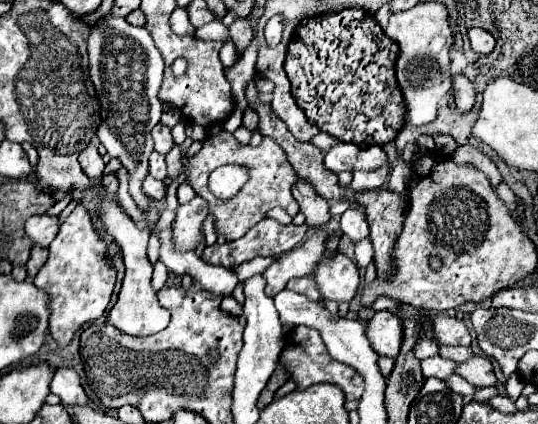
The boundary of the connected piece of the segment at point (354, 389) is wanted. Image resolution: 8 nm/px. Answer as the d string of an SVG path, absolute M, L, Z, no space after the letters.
M295 327L293 333L287 335L287 343L285 343L285 349L279 357L279 363L287 371L289 379L297 385L297 389L307 389L315 383L333 383L333 385L339 385L343 389L343 393L349 401L359 399L363 395L363 377L359 377L359 373L355 369L335 361L327 353L327 347L323 345L321 333L317 329Z

